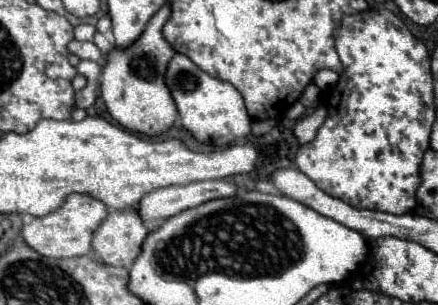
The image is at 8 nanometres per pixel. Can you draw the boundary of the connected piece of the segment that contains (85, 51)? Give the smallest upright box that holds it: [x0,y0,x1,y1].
[69,40,103,62]

